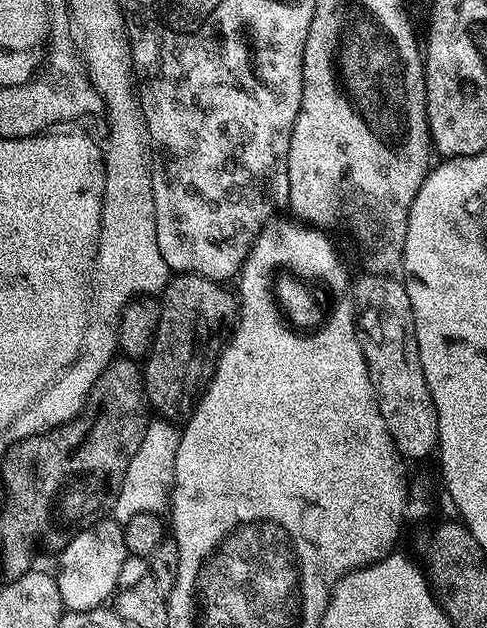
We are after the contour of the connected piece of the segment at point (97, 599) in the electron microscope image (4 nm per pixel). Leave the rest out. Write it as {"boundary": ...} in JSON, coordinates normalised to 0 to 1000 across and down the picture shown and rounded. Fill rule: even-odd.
{"boundary":[[[222,830],[175,838],[119,881],[123,904],[113,904],[111,914],[119,944],[127,944],[127,957],[142,973],[191,973],[197,967],[214,967],[248,927],[255,895],[265,895],[253,838],[236,830],[214,831]]]}

